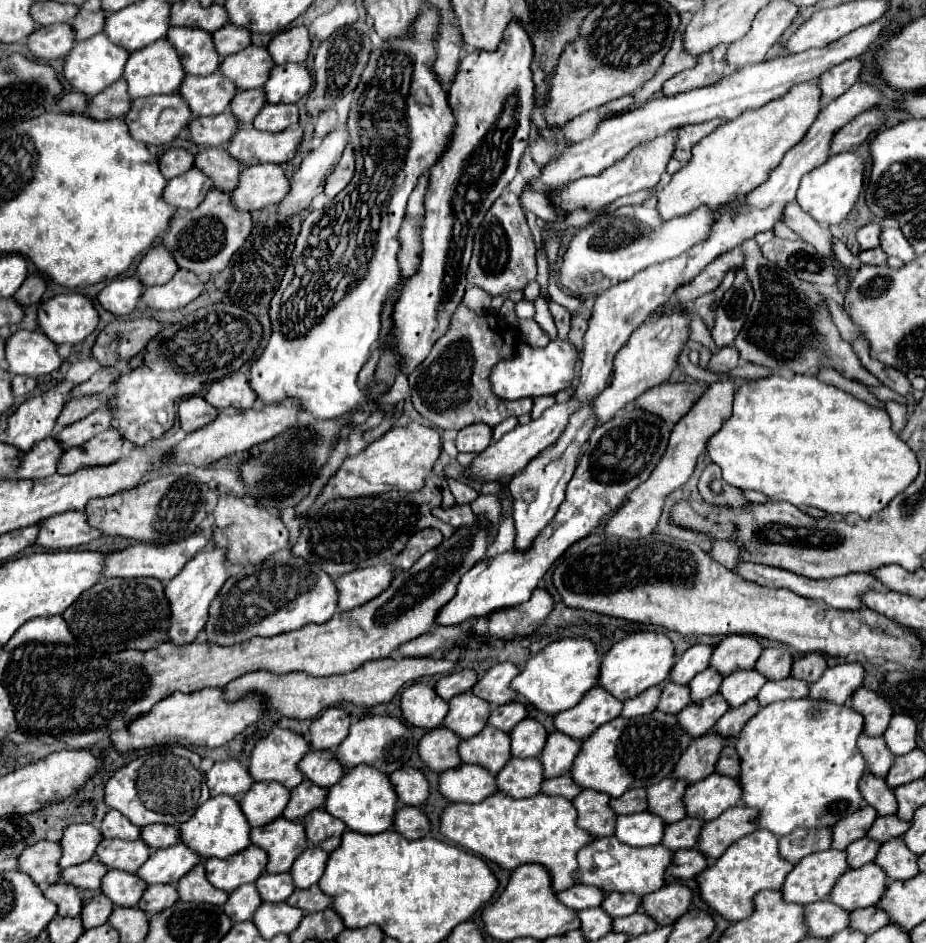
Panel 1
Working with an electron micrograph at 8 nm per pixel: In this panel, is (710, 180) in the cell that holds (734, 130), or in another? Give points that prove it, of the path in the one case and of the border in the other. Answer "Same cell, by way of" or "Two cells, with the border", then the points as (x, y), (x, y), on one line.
Same cell, by way of (724, 155)

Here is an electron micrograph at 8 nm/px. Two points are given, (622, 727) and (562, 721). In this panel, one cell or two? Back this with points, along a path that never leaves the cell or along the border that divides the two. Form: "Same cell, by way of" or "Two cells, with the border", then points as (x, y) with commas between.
Two cells, with the border (582, 741), (589, 738), (600, 726), (621, 715)

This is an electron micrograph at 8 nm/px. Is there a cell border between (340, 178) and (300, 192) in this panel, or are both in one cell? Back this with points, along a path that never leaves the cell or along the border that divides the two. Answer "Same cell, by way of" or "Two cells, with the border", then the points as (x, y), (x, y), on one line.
Two cells, with the border (323, 194), (326, 185), (326, 180), (334, 171), (336, 164), (338, 164), (340, 158), (342, 157), (342, 154), (344, 153), (344, 150), (351, 144)

